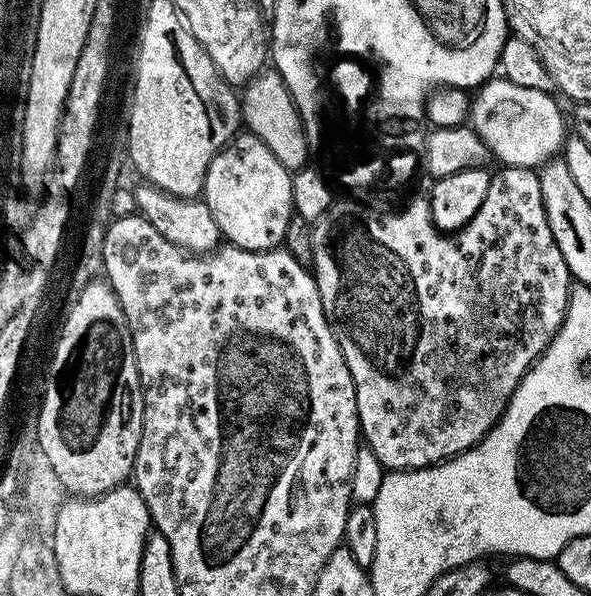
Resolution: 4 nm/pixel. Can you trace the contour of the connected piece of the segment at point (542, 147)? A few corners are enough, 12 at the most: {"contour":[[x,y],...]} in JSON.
{"contour":[[490,78],[471,125],[505,166],[562,153],[567,122],[552,93]]}

